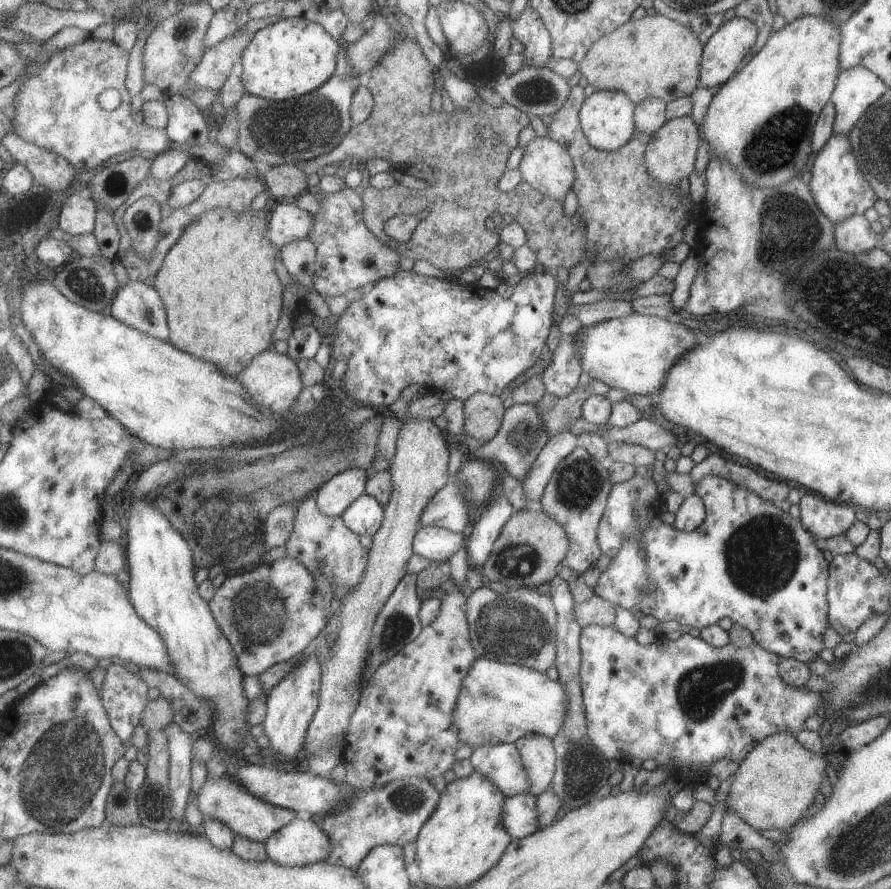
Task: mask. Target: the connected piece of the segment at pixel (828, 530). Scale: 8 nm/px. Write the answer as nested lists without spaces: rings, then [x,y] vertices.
[[[804,494],[798,503],[801,523],[818,539],[828,539],[845,532],[856,521],[849,505],[837,504],[822,495]]]

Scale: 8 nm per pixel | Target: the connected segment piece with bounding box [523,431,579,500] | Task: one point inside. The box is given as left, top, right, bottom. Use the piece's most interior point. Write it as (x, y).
(563, 444)

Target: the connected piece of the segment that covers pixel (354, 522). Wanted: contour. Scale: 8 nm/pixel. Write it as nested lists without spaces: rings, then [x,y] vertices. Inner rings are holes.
[[[366,493],[343,514],[343,517],[352,530],[374,537],[383,527],[386,509],[381,500]]]

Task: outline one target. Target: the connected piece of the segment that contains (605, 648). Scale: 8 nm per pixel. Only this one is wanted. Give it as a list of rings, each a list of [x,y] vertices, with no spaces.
[[[588,625],[581,628],[581,637],[579,640],[581,650],[581,689],[583,692],[583,703],[587,718],[587,733],[590,740],[596,748],[599,748],[606,758],[616,758],[618,754],[623,753],[624,760],[638,758],[644,762],[646,759],[655,759],[658,765],[666,766],[672,760],[680,766],[686,766],[692,770],[692,776],[696,778],[699,774],[704,774],[708,778],[712,777],[708,773],[710,766],[721,758],[728,758],[732,762],[740,764],[752,752],[752,749],[760,744],[767,736],[778,733],[788,733],[796,736],[799,730],[804,728],[804,722],[810,714],[822,713],[827,710],[825,703],[824,691],[802,691],[789,690],[779,673],[780,657],[765,648],[762,648],[758,643],[754,642],[745,647],[737,647],[735,644],[728,643],[720,648],[708,644],[701,637],[694,637],[690,633],[684,633],[677,640],[670,640],[666,634],[660,633],[655,640],[644,646],[640,644],[635,637],[628,637],[621,633],[614,625],[604,627],[602,625]]]

